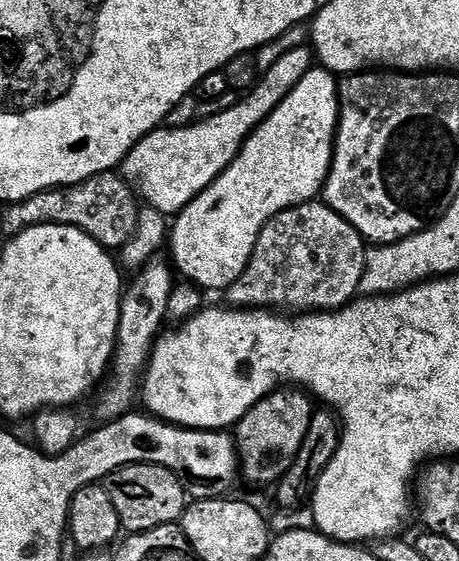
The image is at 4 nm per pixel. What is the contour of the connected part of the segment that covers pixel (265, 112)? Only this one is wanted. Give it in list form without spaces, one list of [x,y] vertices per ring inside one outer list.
[[[301,46],[282,54],[274,66],[263,69],[254,87],[244,96],[249,95],[245,100],[237,99],[230,107],[213,111],[213,116],[197,119],[187,127],[161,126],[143,136],[126,154],[118,169],[119,175],[147,207],[156,208],[169,218],[175,217],[232,165],[252,131],[272,115],[293,86],[302,82],[304,75],[313,67],[311,47]]]

